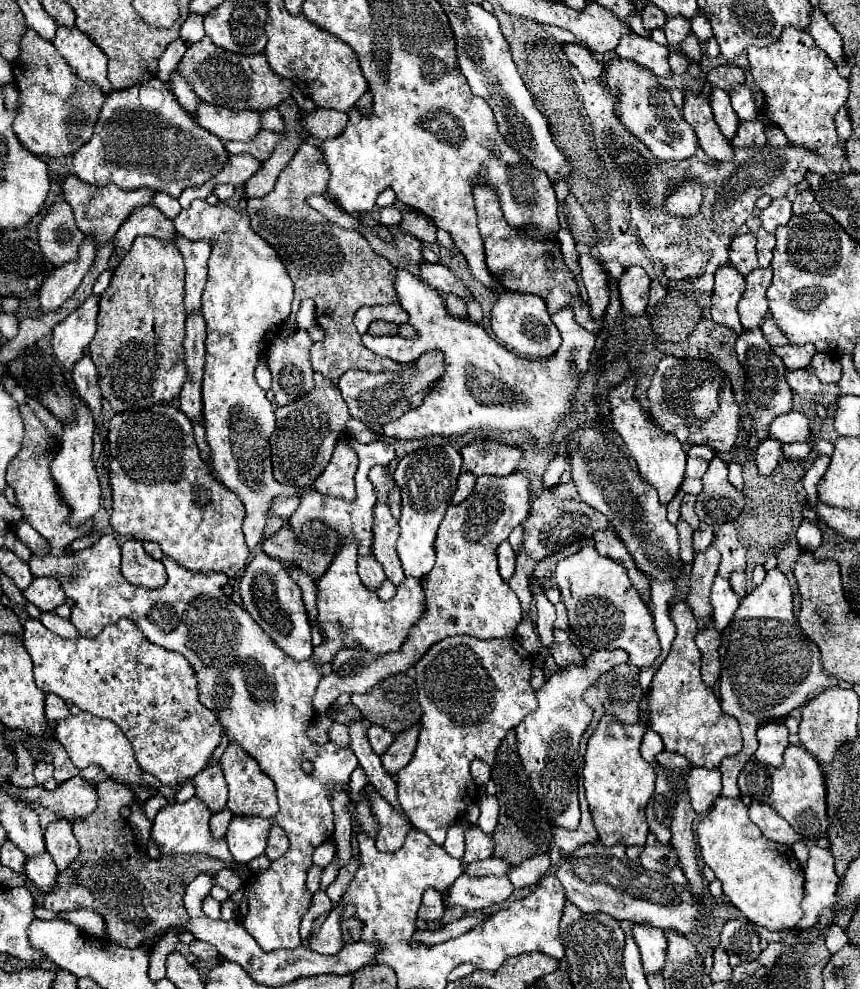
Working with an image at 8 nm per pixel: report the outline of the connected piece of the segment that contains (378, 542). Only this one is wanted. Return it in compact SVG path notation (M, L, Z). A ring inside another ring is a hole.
M377 504L375 506L375 524L373 524L373 556L381 562L387 578L397 586L403 584L405 574L401 568L401 560L397 556L397 536L399 526L395 518L391 516L389 504Z

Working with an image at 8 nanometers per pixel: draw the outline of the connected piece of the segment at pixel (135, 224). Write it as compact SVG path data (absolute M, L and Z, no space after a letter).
M155 206L135 208L127 216L127 220L121 224L119 232L113 238L113 252L109 258L109 268L115 270L115 266L129 252L129 248L137 236L155 236L155 238L173 240L173 234L175 234L173 222L169 218L165 218Z

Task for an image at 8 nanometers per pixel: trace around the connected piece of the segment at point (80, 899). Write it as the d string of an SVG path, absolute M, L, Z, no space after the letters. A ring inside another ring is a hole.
M103 780L97 784L97 794L99 794L99 800L97 800L95 812L89 814L85 820L77 820L73 824L73 834L79 840L81 852L75 858L75 862L71 864L71 868L67 868L67 872L59 874L57 890L53 894L43 894L31 882L27 884L27 888L33 892L37 906L43 906L43 908L55 910L55 912L69 912L69 910L81 910L81 908L95 910L107 922L111 942L123 944L125 948L135 948L137 944L143 944L149 950L153 950L153 946L157 942L155 938L163 936L169 928L181 926L181 922L187 922L183 896L185 896L185 886L191 882L191 878L195 878L199 872L215 875L218 871L230 866L221 860L211 860L207 854L162 855L159 860L151 860L147 854L141 854L137 850L133 830L131 830L129 822L123 820L123 816L119 812L125 804L133 804L133 800L135 800L133 792L115 780Z

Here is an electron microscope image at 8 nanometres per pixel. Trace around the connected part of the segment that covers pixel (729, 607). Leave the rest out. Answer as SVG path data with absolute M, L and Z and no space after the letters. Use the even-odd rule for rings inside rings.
M721 576L715 578L713 588L711 588L711 606L713 606L713 622L715 630L723 632L725 626L733 620L733 614L739 606L739 596L731 590L729 582L723 580Z

